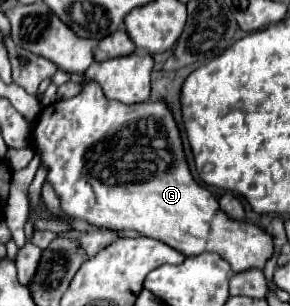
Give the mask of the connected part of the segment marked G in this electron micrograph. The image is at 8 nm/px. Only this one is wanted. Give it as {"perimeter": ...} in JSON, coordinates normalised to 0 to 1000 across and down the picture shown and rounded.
{"perimeter":[[[338,268],[297,275],[276,307],[145,353],[110,425],[110,484],[159,549],[159,595],[193,621],[214,693],[241,712],[297,719],[338,745],[386,745],[414,758],[469,752],[593,804],[634,837],[745,824],[800,869],[800,889],[855,876],[903,882],[910,856],[938,837],[945,791],[931,758],[876,732],[786,712],[752,680],[724,621],[662,582],[634,516],[621,431],[566,333],[434,346],[400,327],[372,327]]]}

